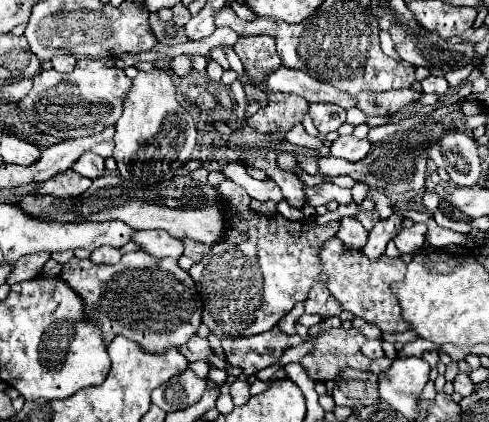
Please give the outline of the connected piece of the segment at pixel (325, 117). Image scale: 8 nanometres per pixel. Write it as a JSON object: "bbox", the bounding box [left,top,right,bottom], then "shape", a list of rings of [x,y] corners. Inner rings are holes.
{"bbox":[310,103,346,135],"shape":[[[314,103],[314,105],[310,105],[310,113],[312,113],[316,129],[322,135],[336,131],[346,121],[346,111],[332,103]]]}

